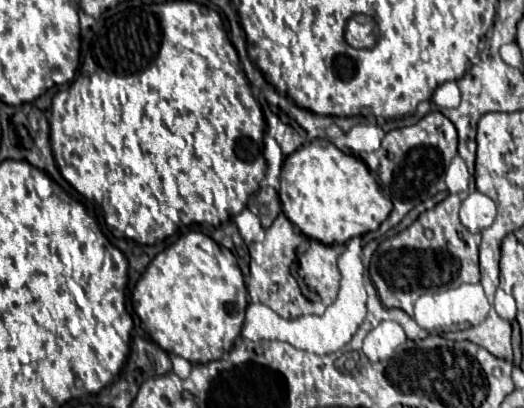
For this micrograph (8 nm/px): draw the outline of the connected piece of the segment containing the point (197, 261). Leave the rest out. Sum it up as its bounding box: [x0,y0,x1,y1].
[132,231,248,363]

